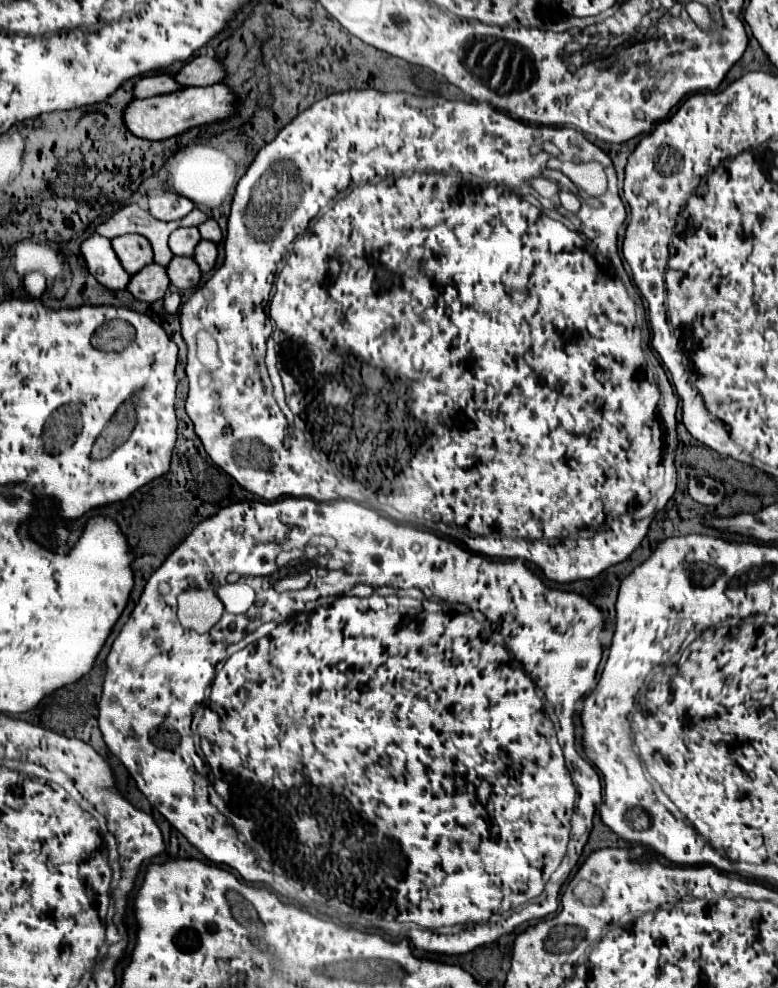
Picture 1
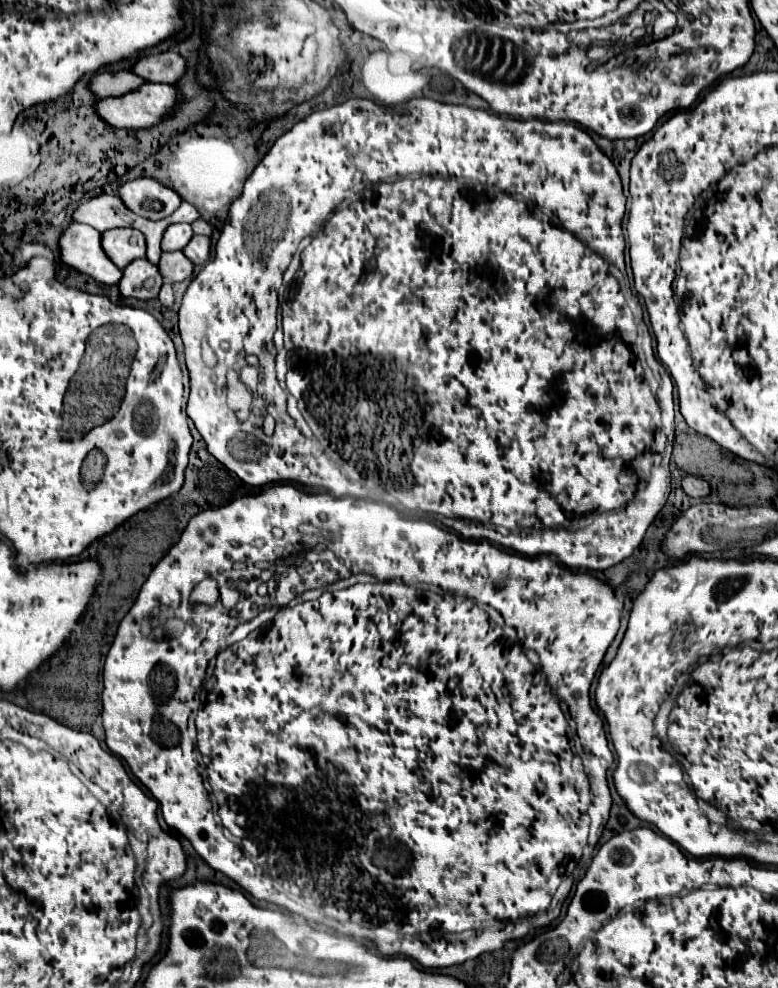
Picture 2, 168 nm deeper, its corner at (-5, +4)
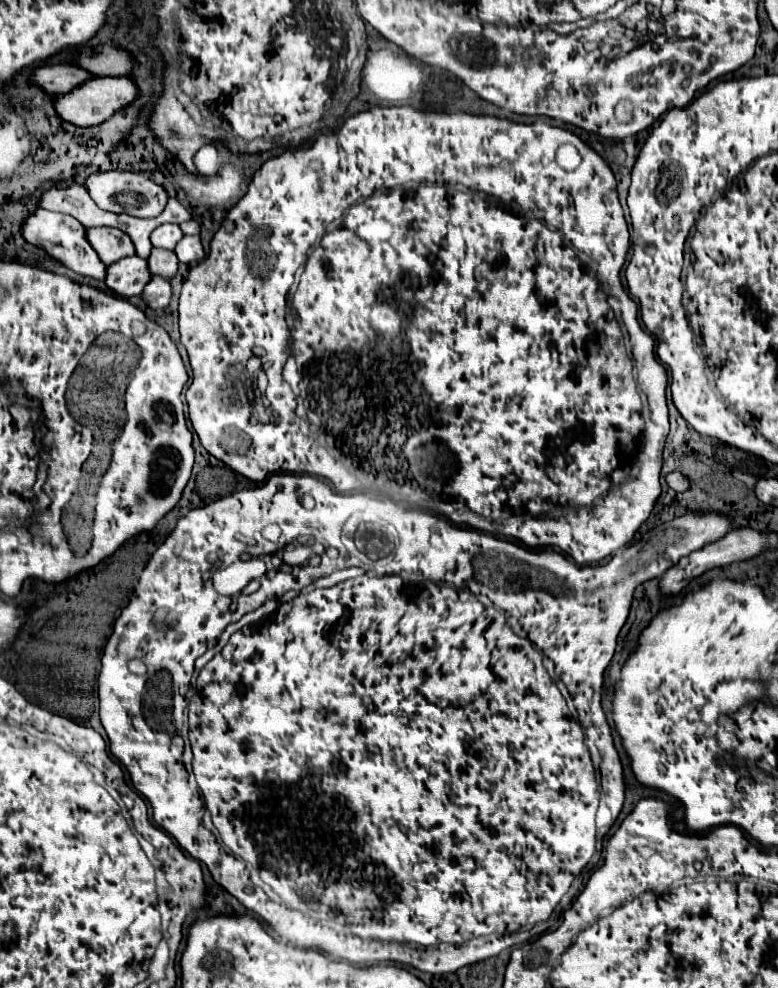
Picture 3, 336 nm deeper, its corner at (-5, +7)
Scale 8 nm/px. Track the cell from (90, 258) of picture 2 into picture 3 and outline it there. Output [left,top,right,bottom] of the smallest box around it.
[23,210,107,280]

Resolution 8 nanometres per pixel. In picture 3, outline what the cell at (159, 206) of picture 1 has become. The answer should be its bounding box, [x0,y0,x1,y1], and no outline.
[87,172,167,218]

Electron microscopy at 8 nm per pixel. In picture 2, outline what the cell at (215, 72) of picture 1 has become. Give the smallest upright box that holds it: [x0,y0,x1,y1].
[131,51,185,83]

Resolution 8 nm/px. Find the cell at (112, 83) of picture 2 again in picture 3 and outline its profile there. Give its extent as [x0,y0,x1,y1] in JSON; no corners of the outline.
[31,64,95,94]

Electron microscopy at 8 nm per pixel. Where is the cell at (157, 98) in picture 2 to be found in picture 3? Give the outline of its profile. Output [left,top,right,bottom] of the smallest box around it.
[55,76,141,126]

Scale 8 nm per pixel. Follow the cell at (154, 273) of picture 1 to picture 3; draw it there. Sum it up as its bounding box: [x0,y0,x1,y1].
[105,256,151,298]

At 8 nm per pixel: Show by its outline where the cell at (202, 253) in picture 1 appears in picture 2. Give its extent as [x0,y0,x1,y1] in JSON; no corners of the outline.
[183,235,211,267]

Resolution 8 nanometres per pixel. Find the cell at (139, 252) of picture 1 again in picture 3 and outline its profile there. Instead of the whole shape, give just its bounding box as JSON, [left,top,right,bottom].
[87,228,135,266]

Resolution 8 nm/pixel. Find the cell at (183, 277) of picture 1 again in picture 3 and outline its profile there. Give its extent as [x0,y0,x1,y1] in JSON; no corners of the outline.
[149,248,179,280]

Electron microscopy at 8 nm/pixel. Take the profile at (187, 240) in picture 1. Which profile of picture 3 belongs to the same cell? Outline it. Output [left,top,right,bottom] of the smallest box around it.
[151,224,183,250]

